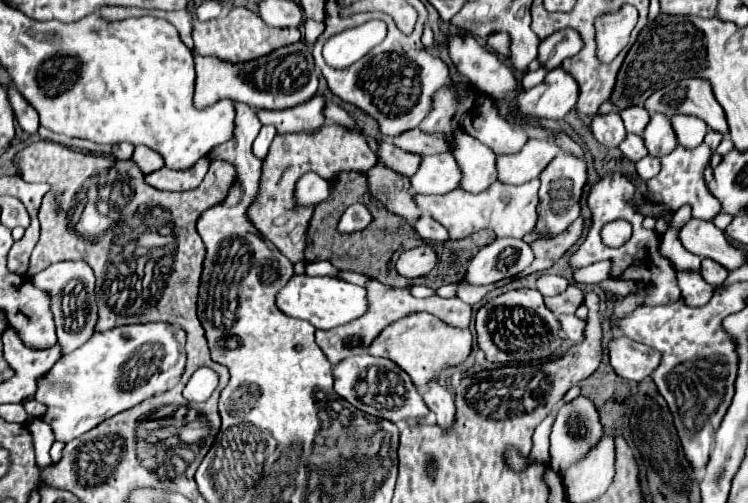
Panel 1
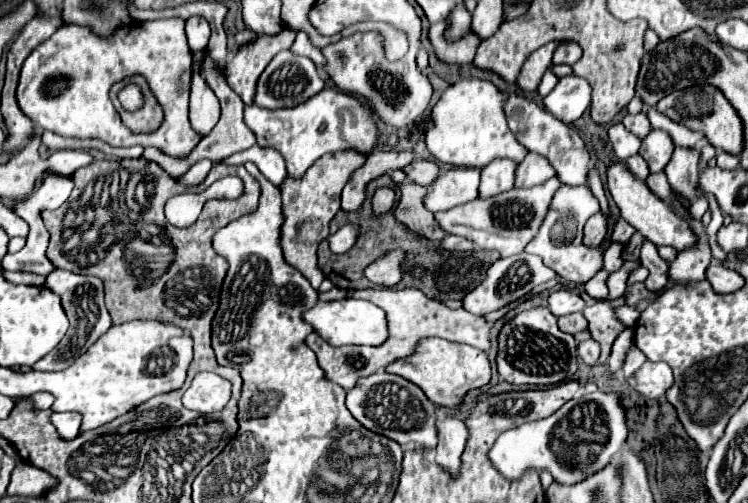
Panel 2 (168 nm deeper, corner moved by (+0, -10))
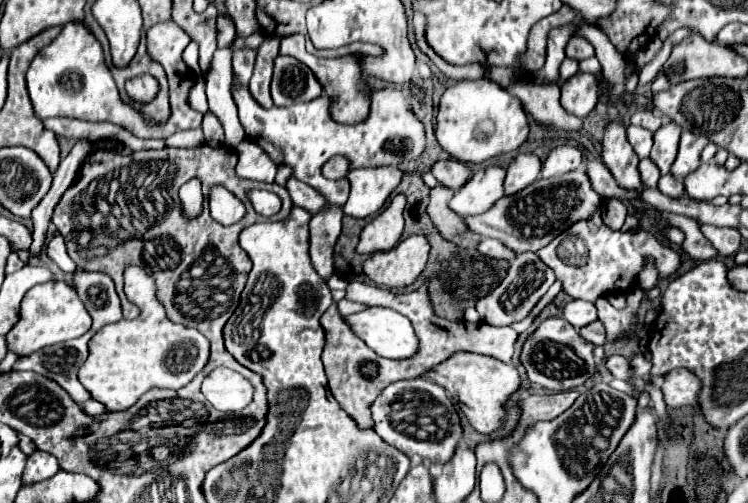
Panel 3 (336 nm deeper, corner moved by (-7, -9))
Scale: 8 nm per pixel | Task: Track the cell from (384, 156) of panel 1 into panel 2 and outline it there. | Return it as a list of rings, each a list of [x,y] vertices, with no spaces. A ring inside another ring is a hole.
[[[414,160],[404,168],[404,172],[408,174],[408,180],[422,186],[430,186],[438,178],[440,168],[436,162],[430,162],[430,160]]]

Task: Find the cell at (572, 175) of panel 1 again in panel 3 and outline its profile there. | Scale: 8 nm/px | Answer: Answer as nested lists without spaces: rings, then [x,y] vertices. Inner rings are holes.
[[[597,209],[587,219],[573,223],[569,229],[565,229],[561,235],[557,235],[547,247],[539,249],[537,255],[541,257],[541,261],[545,265],[549,265],[555,271],[555,277],[561,279],[565,293],[569,293],[575,299],[585,299],[591,303],[597,297],[601,297],[603,293],[629,291],[635,285],[637,275],[639,275],[647,255],[651,255],[655,259],[659,277],[669,277],[671,273],[675,273],[675,269],[681,263],[679,253],[661,245],[657,241],[655,233],[649,233],[643,229],[635,235],[611,231],[601,221],[601,209]]]

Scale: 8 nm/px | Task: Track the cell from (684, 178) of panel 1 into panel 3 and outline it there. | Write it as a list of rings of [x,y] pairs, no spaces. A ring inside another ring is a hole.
[[[685,131],[681,135],[681,143],[679,143],[679,155],[671,167],[671,173],[683,181],[689,173],[693,173],[699,167],[699,159],[701,159],[701,151],[703,147],[709,143],[709,139],[705,139],[705,135],[695,135]]]

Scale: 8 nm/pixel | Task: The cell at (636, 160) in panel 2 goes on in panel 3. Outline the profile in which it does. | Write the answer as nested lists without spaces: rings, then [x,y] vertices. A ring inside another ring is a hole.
[[[647,157],[647,159],[641,159],[639,161],[639,173],[641,173],[641,181],[647,185],[647,187],[655,187],[657,181],[659,181],[659,169],[657,165]]]

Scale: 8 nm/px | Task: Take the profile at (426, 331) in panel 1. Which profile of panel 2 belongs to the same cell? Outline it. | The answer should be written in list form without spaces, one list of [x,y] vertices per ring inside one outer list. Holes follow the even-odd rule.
[[[424,338],[412,356],[404,360],[396,360],[394,364],[386,368],[386,372],[398,374],[414,382],[416,386],[424,390],[424,394],[434,404],[448,406],[448,408],[462,408],[464,396],[474,388],[486,386],[492,378],[492,366],[490,366],[486,352],[468,344],[448,342],[442,338]]]

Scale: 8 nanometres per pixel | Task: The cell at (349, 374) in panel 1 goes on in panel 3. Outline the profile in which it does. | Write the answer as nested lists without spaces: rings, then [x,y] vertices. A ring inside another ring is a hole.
[[[425,377],[389,383],[369,409],[375,423],[375,433],[407,457],[419,455],[431,463],[447,463],[461,437],[459,415],[453,401],[447,397],[443,387]]]

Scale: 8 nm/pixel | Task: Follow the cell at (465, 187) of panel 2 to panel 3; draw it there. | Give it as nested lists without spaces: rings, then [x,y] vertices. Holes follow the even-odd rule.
[[[487,167],[475,171],[467,179],[467,183],[459,191],[455,191],[453,199],[449,201],[449,207],[453,207],[453,211],[461,217],[487,211],[497,199],[505,195],[501,187],[503,177],[505,177],[505,169],[501,167]]]

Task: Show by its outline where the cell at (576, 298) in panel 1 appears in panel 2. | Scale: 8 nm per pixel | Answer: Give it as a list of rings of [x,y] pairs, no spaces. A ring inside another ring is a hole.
[[[576,312],[576,314],[570,314],[570,316],[558,318],[558,328],[560,328],[562,332],[576,334],[576,332],[588,330],[588,322],[586,322],[586,318],[584,318],[580,312]]]

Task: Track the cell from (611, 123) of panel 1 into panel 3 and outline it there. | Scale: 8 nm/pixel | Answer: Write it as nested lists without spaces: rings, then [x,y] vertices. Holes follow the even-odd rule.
[[[629,125],[627,127],[627,139],[633,145],[633,149],[635,149],[639,159],[649,157],[649,151],[651,151],[651,145],[653,145],[653,133],[651,131],[635,127],[635,125]]]

